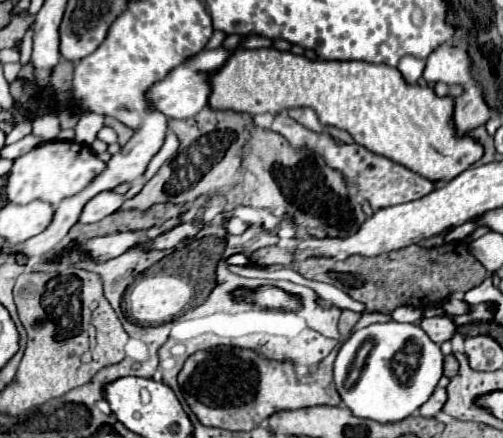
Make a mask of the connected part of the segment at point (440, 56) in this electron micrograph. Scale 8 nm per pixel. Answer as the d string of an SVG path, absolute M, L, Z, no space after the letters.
M444 42L426 58L424 80L430 84L444 82L444 84L466 84L470 80L470 58L464 44Z

